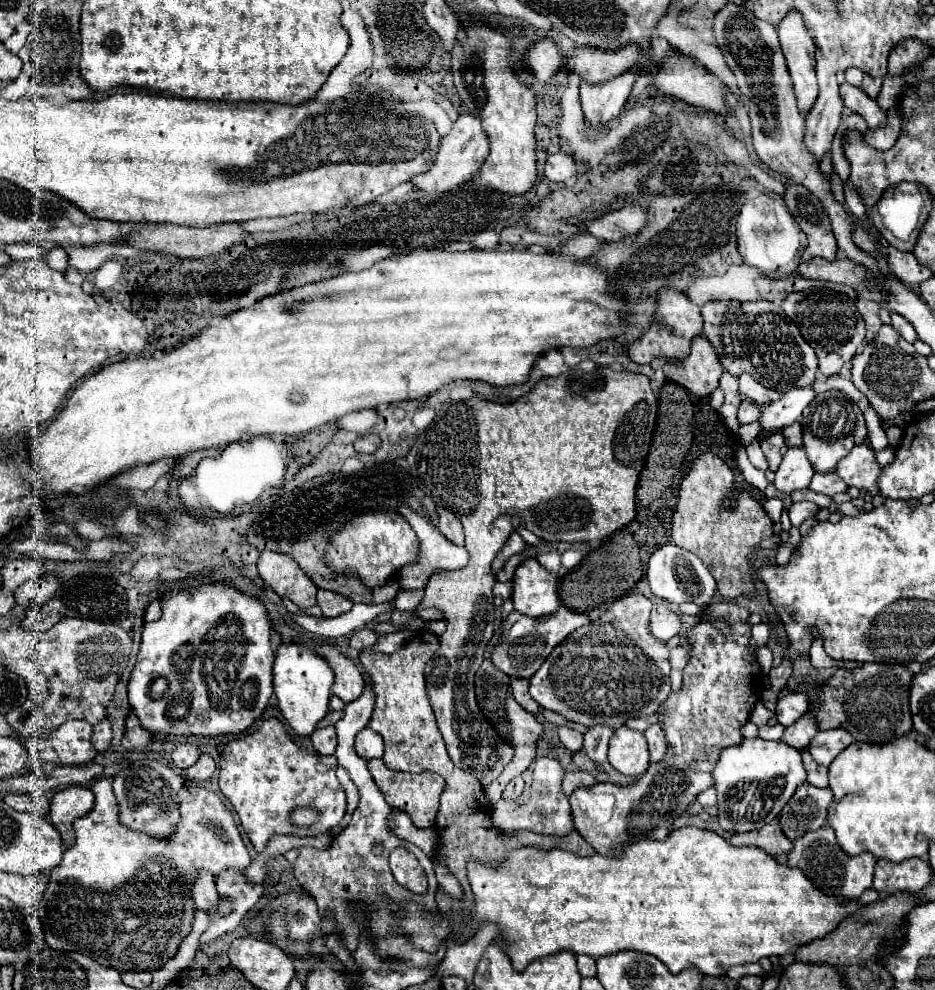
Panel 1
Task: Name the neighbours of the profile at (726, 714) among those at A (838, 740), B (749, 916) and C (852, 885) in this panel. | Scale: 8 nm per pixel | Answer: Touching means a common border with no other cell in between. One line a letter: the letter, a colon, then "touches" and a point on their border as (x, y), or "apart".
A: apart
B: touches (633, 843)
C: apart

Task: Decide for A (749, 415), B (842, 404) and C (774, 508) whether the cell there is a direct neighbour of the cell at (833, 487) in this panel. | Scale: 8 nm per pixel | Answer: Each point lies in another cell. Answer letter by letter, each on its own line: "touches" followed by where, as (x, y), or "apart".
A: apart
B: touches (825, 472)
C: apart

